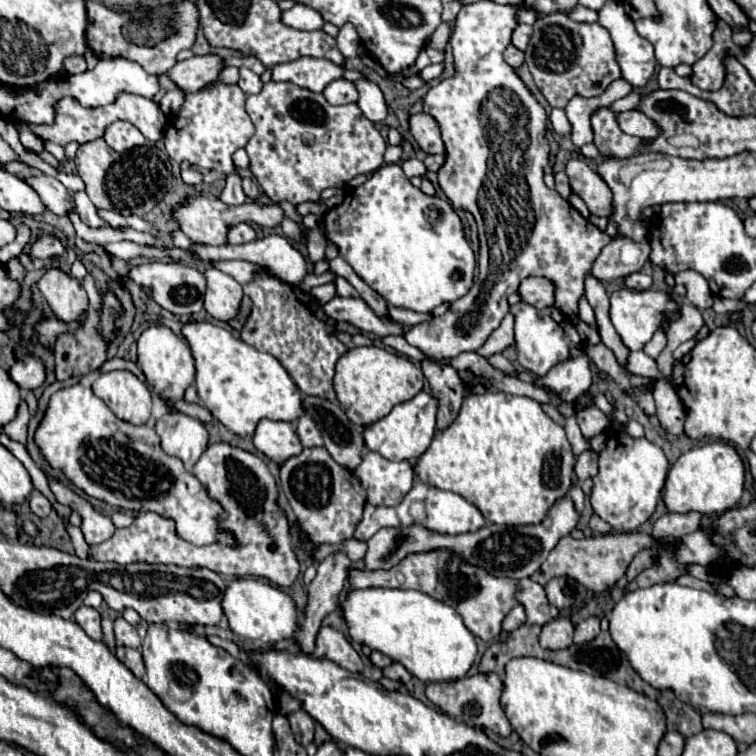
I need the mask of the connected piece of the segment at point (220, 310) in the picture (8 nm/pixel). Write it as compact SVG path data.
M211 267L203 271L207 279L207 293L205 293L205 311L219 321L229 321L237 315L239 303L243 297L241 285L227 273Z

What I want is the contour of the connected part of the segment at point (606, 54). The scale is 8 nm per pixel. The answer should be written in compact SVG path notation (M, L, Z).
M563 13L539 17L533 23L533 35L525 49L525 63L533 75L535 85L551 107L565 109L575 97L599 97L615 79L619 79L619 65L615 65L613 41L599 23L577 23Z

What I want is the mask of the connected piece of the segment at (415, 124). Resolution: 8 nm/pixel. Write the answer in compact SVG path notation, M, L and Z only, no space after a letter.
M417 113L409 117L409 131L413 135L413 139L417 141L417 145L421 147L421 151L425 153L439 153L445 155L445 147L441 141L441 133L439 127L435 123L435 119L427 113Z

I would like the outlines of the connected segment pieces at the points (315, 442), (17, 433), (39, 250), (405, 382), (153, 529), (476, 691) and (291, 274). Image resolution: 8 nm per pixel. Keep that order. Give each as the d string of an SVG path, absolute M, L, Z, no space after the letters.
M311 415L299 417L295 431L299 433L299 439L301 439L303 447L319 447L319 445L323 445L323 435L321 435L321 431L319 431L319 427L313 421Z
M23 401L23 405L19 407L19 413L17 417L7 425L5 433L9 439L13 441L19 441L21 445L27 445L27 427L29 427L29 411L27 411L27 403Z
M39 237L31 247L31 255L37 259L53 259L63 253L65 253L65 247L57 237Z
M353 347L337 361L333 383L341 409L347 413L347 417L357 425L367 427L387 417L395 405L411 401L423 389L425 375L409 359L383 347Z
M215 443L207 447L207 451L191 469L191 475L201 481L209 497L227 513L227 517L219 519L219 531L233 535L233 547L219 541L197 547L177 535L175 521L171 517L163 517L153 511L139 511L129 527L117 529L111 539L93 545L89 557L95 561L113 561L119 565L163 563L179 567L207 567L223 577L253 575L269 579L279 587L291 587L299 577L299 561L293 547L289 519L277 501L277 483L267 465L253 453L231 447L227 443Z
M477 673L471 677L463 677L449 683L429 683L425 689L427 699L437 705L441 711L451 715L453 719L459 719L463 723L471 723L473 727L489 729L491 733L499 737L511 735L511 723L507 721L507 715L501 709L501 693L503 693L503 679L497 673Z
M269 235L265 239L251 241L247 245L223 245L223 247L211 247L211 245L193 245L193 251L197 253L199 261L215 261L215 259L245 259L251 263L257 263L259 267L267 269L281 281L287 281L291 285L301 285L309 273L307 269L307 259L301 255L299 249L291 245L291 241L283 235Z

